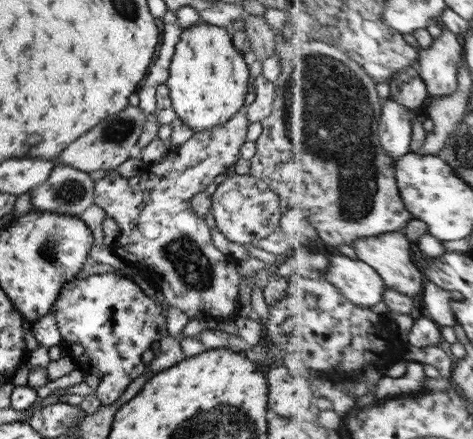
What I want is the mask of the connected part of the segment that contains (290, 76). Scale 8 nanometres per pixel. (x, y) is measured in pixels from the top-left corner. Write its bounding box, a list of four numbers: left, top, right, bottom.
[250,18,414,250]

